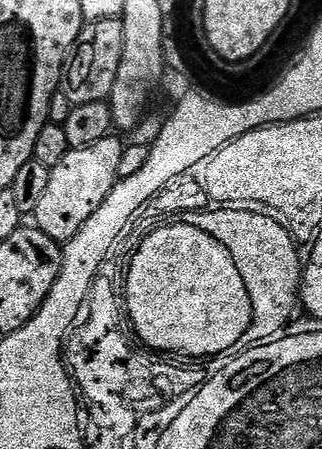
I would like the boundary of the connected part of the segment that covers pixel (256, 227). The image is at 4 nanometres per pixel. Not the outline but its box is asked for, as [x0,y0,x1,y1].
[174,189,304,339]

